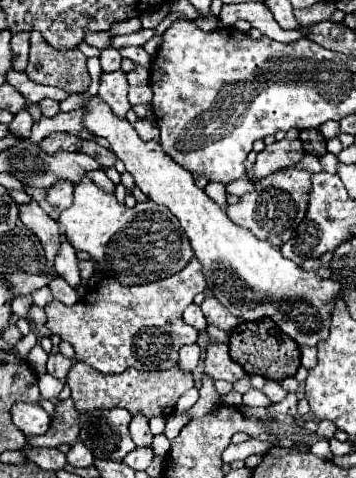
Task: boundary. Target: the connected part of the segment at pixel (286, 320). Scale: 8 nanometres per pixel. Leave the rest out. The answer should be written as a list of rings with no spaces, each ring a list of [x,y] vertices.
[[[99,97],[85,101],[83,107],[87,109],[85,129],[97,137],[105,137],[111,143],[111,151],[133,175],[137,187],[179,219],[195,257],[203,265],[207,287],[213,289],[213,295],[227,305],[231,313],[243,321],[271,317],[279,329],[301,347],[315,347],[329,337],[331,311],[335,307],[335,295],[339,293],[337,281],[321,279],[313,271],[303,271],[293,261],[285,259],[277,247],[229,221],[227,213],[195,185],[191,173],[181,169],[157,141],[141,141],[133,125],[127,119],[117,119]]]

